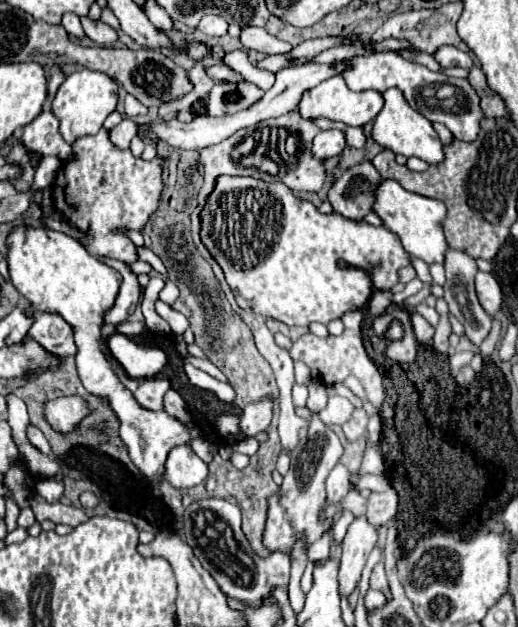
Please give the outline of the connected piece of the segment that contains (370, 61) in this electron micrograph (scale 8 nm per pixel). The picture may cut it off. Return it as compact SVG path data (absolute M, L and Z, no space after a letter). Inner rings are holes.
M370 53L370 55L358 55L352 59L344 59L342 63L348 63L348 71L344 71L344 81L348 83L350 89L354 91L366 91L366 89L376 89L384 91L388 87L398 87L404 93L404 99L408 105L422 113L428 121L438 121L444 123L456 139L462 141L474 141L480 127L480 119L484 117L480 109L480 101L476 91L468 85L466 79L456 79L456 77L446 77L442 73L432 73L424 65L416 61L408 61L398 53ZM452 87L454 93L442 97L442 89Z

